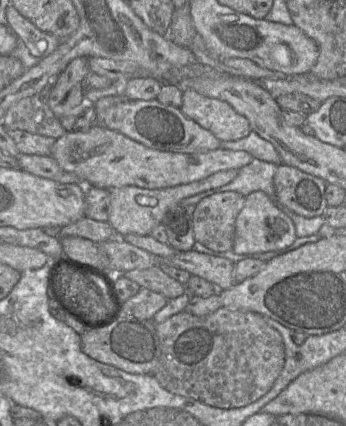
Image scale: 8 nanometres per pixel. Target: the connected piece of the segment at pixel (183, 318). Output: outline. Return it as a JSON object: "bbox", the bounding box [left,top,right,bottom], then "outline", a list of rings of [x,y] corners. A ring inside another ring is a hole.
{"bbox":[151,306,285,408],"outline":[[[224,306],[206,316],[182,311],[154,325],[160,344],[160,358],[151,375],[167,391],[212,407],[240,408],[257,401],[272,388],[285,364],[282,336],[264,321],[263,315],[252,311]]]}

